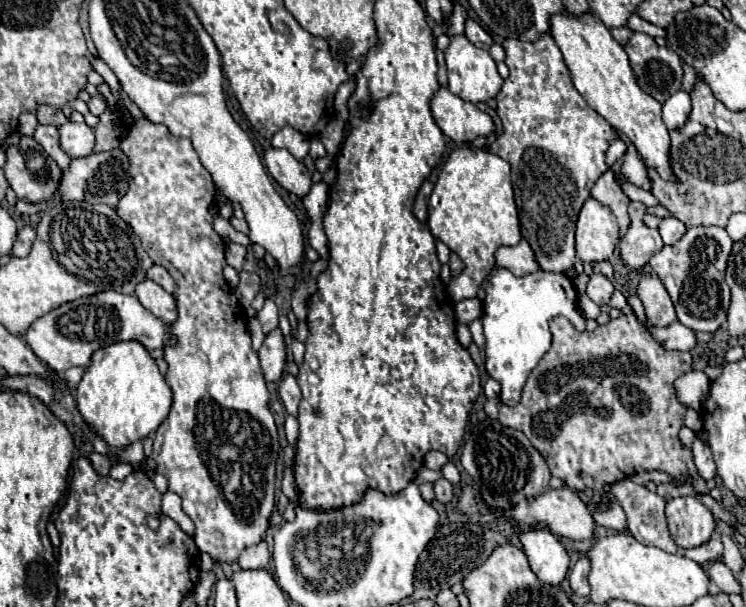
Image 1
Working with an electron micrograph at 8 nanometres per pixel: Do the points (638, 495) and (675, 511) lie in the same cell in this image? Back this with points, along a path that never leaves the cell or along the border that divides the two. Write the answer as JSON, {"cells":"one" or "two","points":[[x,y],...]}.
{"cells":"two","points":[[667,501],[665,507],[665,515],[668,521],[668,528],[672,540],[674,540],[674,542],[679,546],[680,551]]}

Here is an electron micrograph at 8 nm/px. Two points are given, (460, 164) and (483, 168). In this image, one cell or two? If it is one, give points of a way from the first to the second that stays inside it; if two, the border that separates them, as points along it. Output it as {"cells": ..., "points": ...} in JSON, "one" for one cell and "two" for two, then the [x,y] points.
{"cells":"one","points":[[472,164]]}

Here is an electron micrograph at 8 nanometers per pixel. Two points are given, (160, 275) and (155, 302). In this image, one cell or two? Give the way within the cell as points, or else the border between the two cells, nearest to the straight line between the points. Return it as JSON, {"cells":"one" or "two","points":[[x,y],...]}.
{"cells":"two","points":[[147,279],[153,280],[154,282],[156,282],[156,284],[159,284],[162,288],[164,288],[164,290],[167,290],[170,294],[174,295]]}

